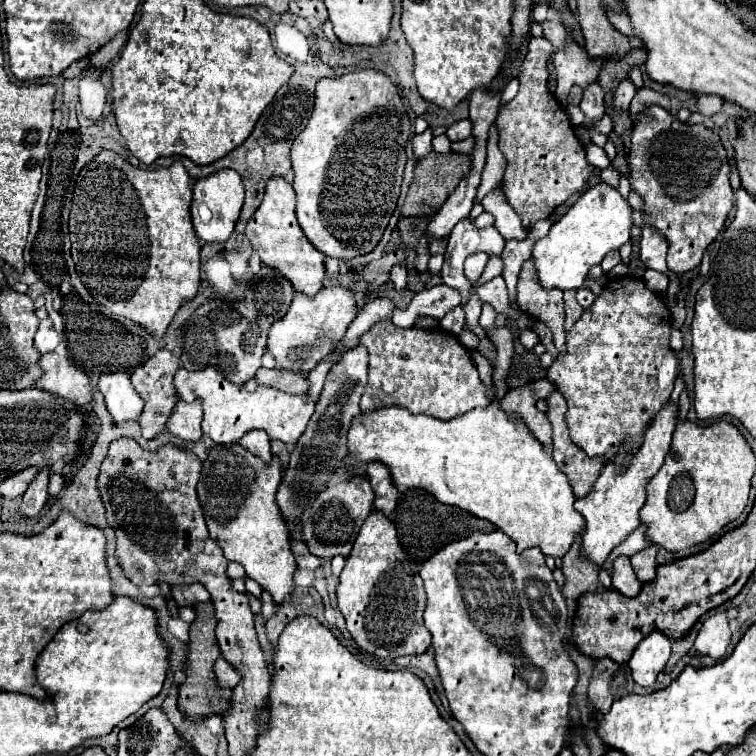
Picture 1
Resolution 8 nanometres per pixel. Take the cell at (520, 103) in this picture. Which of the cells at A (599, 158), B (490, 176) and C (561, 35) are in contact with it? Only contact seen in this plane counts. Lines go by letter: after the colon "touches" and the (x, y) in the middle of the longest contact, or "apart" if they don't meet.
A: touches (586, 158)
B: touches (502, 154)
C: touches (550, 42)

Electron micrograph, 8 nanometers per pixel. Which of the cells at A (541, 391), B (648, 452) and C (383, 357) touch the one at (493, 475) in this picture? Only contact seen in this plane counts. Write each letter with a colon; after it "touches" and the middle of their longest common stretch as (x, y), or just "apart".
A: touches (523, 422)
B: touches (582, 515)
C: touches (425, 413)

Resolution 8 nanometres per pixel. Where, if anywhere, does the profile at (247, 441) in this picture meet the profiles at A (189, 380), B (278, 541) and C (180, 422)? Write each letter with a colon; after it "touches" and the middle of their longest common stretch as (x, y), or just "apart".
A: touches (256, 429)
B: touches (254, 454)
C: apart

